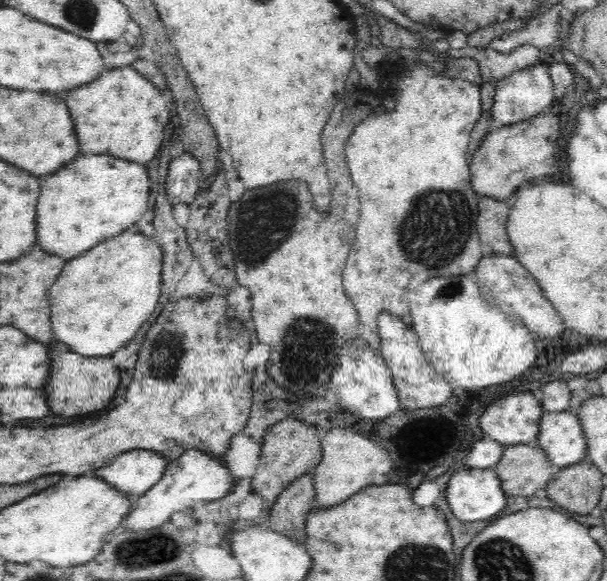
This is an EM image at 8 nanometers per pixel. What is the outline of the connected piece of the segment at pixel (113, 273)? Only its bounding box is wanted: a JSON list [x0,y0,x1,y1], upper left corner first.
[48,230,162,358]

